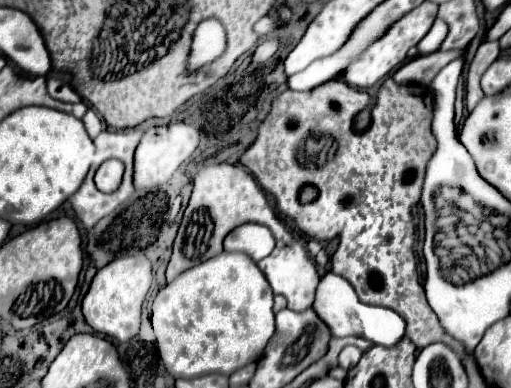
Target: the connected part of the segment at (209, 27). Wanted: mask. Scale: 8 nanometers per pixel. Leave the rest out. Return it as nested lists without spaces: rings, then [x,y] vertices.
[[[214,17],[204,19],[194,29],[194,35],[192,35],[190,53],[186,59],[186,75],[194,75],[202,67],[220,59],[226,51],[226,45],[228,41],[226,41],[226,31],[222,23]]]

